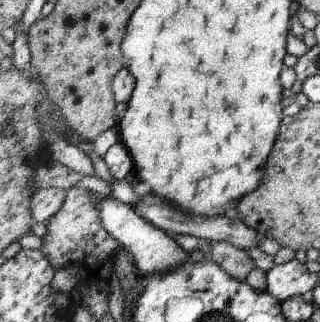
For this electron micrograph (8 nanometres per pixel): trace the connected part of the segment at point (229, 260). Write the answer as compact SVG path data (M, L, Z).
M211 242L210 246L212 246L211 260L214 264L218 264L228 276L240 282L246 281L252 269L257 268L247 250L240 250L228 242Z

